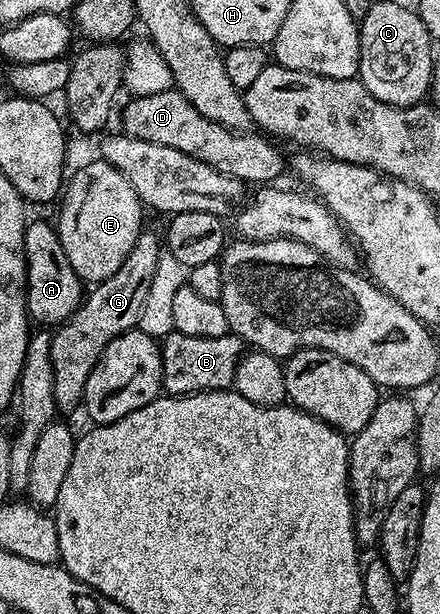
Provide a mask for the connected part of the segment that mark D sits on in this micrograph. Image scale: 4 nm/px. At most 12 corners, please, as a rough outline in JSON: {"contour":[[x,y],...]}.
{"contour":[[178,90],[131,96],[122,131],[270,185],[266,135],[205,118]]}

